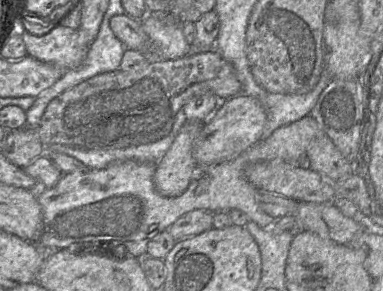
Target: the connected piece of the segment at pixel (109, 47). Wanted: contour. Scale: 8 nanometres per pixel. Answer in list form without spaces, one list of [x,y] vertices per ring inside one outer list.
[[[104,16],[83,64],[76,69],[65,70],[61,78],[36,97],[31,108],[26,111],[25,127],[36,127],[49,102],[64,91],[98,74],[119,70],[125,50],[126,47],[111,30],[110,20],[105,20]]]

